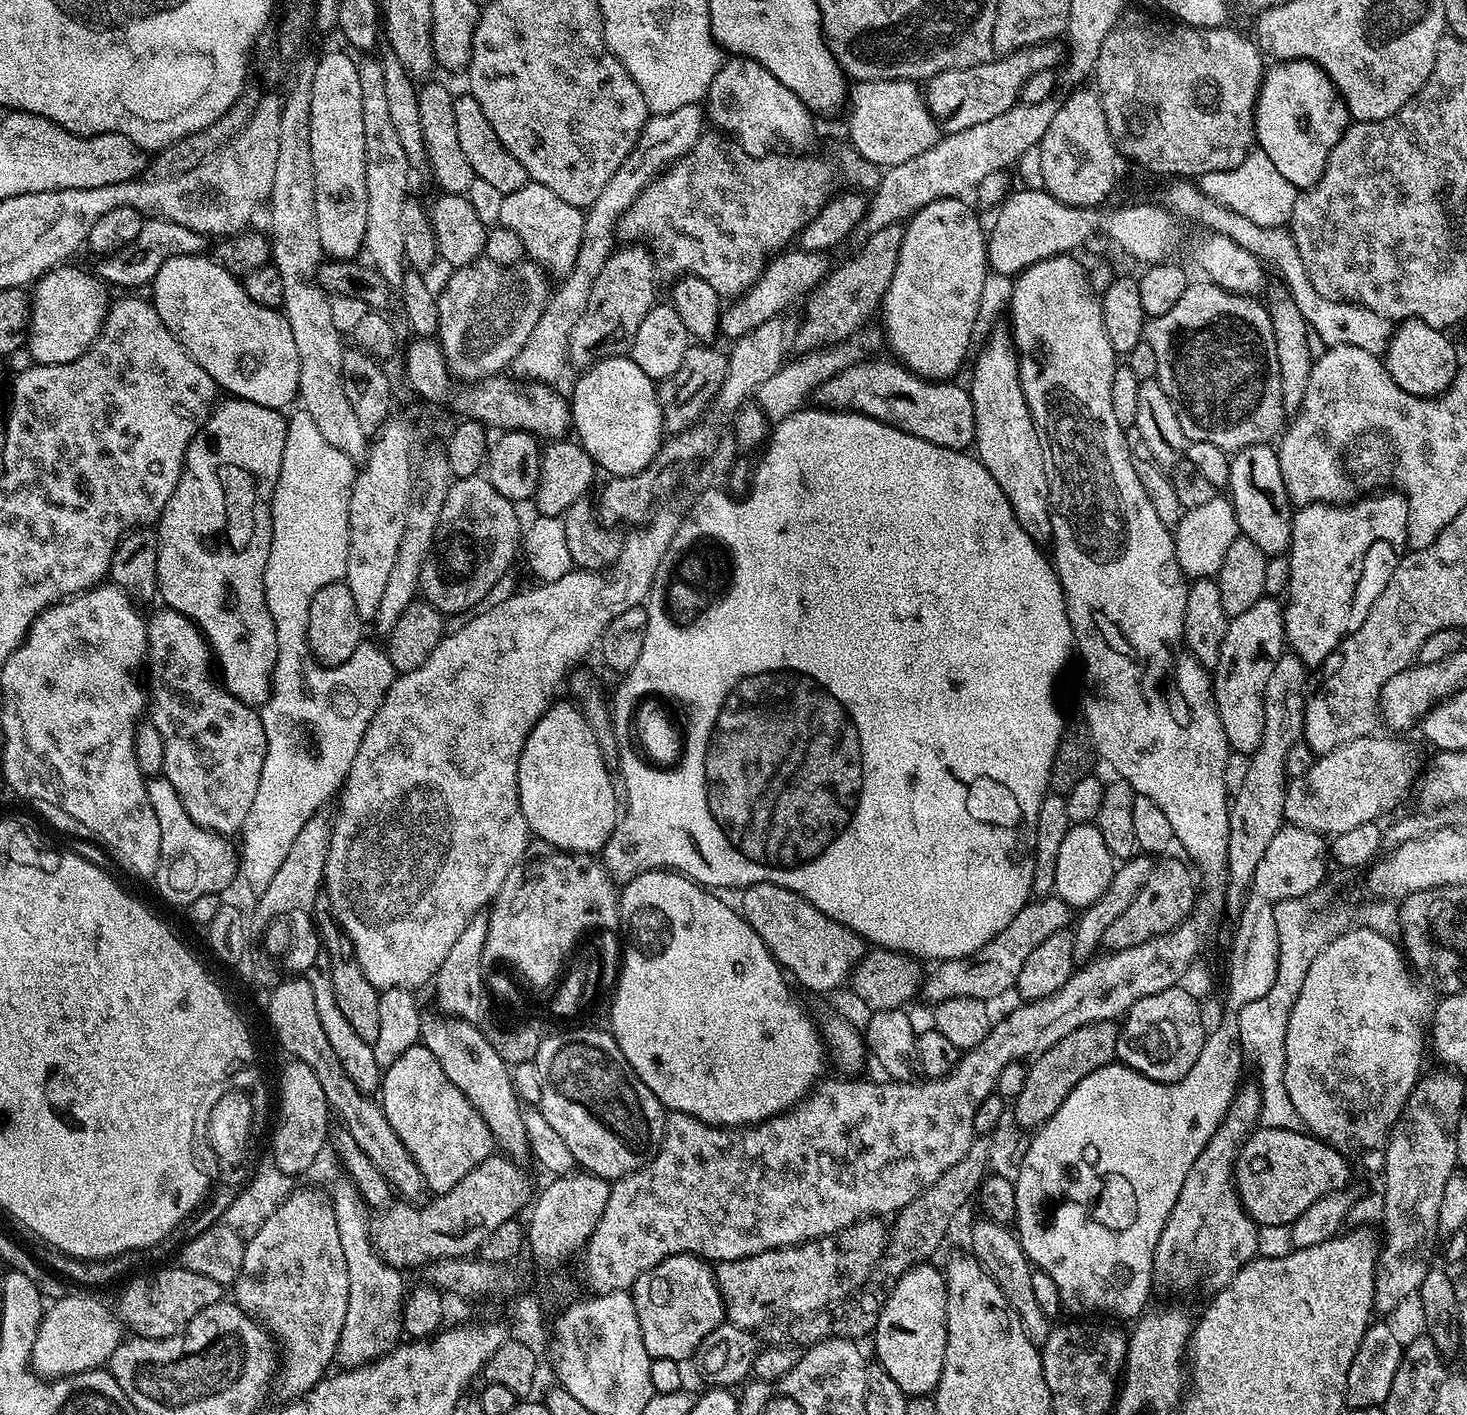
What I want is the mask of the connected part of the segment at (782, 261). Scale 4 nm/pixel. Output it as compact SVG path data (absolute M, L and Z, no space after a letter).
M784 250L773 255L764 265L764 272L741 296L735 297L732 304L720 313L720 332L729 336L729 341L735 342L740 337L753 332L762 322L770 322L770 318L787 313L788 307L795 300L803 301L809 295L812 287L825 279L829 273L829 253L827 251L805 252L801 250Z

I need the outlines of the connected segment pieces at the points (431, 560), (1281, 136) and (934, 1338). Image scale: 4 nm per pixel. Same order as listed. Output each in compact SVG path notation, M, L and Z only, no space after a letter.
M483 475L453 479L448 485L440 524L436 527L432 553L428 555L420 575L419 595L444 613L445 617L452 618L455 612L471 613L477 606L483 605L494 582L498 582L498 578L502 578L502 574L506 574L513 567L512 559L518 556L521 544L522 521L516 514L515 503L501 489L495 488Z
M1286 60L1276 62L1265 71L1264 81L1260 84L1260 96L1256 99L1256 138L1259 151L1274 162L1278 174L1286 178L1298 190L1312 188L1322 178L1330 150L1342 138L1350 123L1348 108L1344 97L1336 91L1332 79L1318 65L1309 60Z
M932 1262L915 1264L909 1272L902 1274L900 1280L891 1285L874 1333L875 1359L910 1398L935 1393L946 1358L946 1286L943 1271L939 1267L936 1269L934 1265Z

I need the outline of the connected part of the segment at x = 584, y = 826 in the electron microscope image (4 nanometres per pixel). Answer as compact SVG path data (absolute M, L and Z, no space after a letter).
M557 699L542 714L542 718L538 718L538 722L530 730L530 734L524 740L524 749L520 755L518 762L518 794L520 795L520 805L522 806L522 814L526 818L531 835L537 841L552 844L556 848L561 848L563 852L586 852L596 854L603 849L604 843L610 838L610 834L616 828L618 819L618 811L616 812L616 792L618 796L618 788L612 785L612 776L608 773L609 765L606 763L602 750L598 746L598 740L594 734L594 730L588 725L588 720L584 717L583 711L575 703L572 704L568 700Z

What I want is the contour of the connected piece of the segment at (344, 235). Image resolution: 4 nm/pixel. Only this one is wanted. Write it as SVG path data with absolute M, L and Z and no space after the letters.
M328 52L316 68L311 69L312 93L310 94L310 158L314 162L314 210L318 218L318 238L322 238L325 257L334 260L351 261L351 256L361 255L366 234L366 138L362 134L362 90L358 83L358 63L347 56L349 53Z

